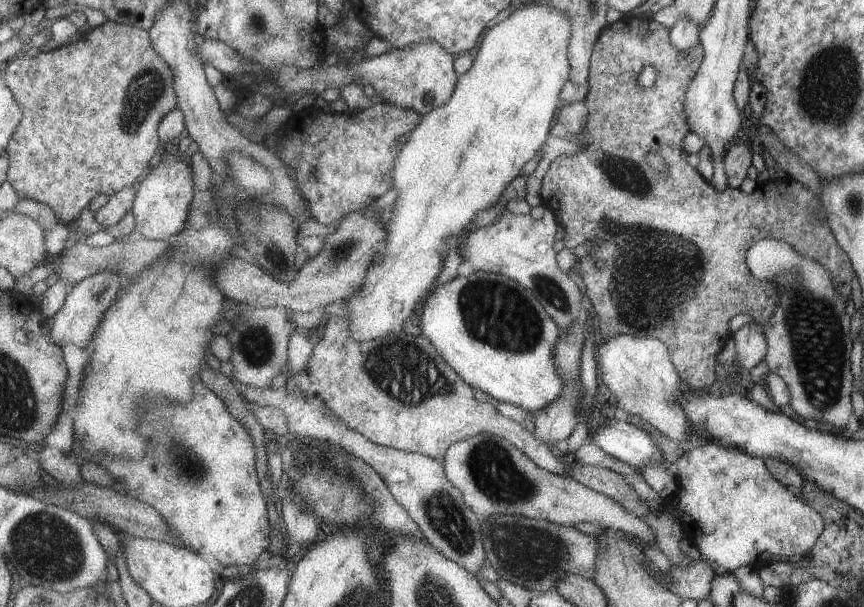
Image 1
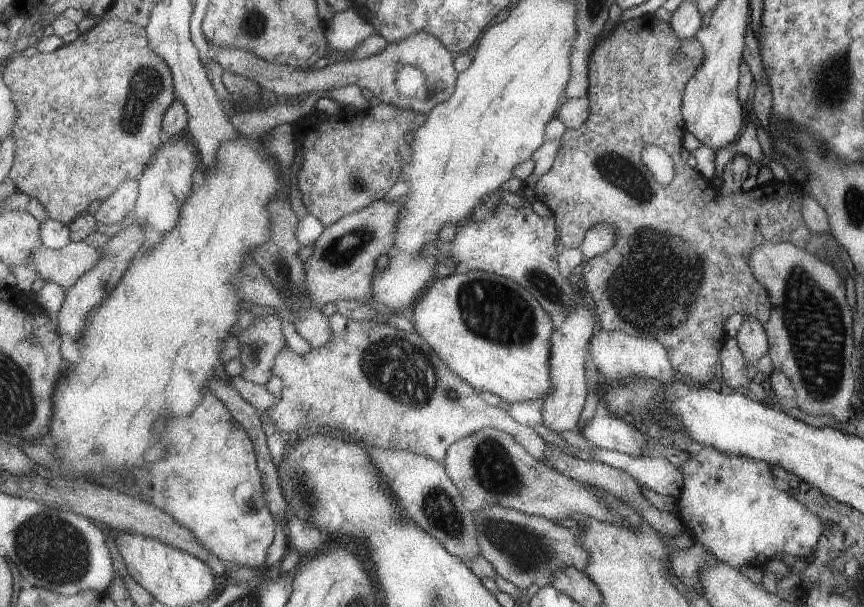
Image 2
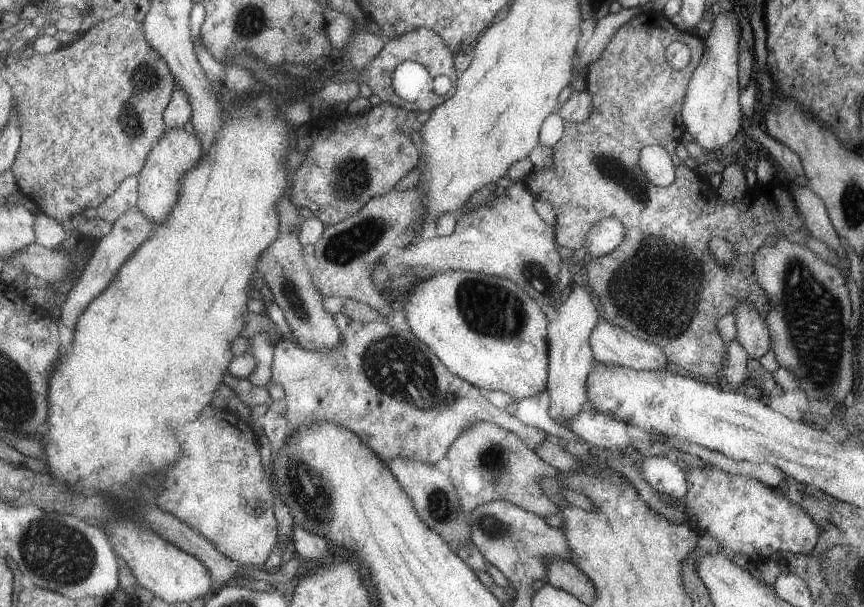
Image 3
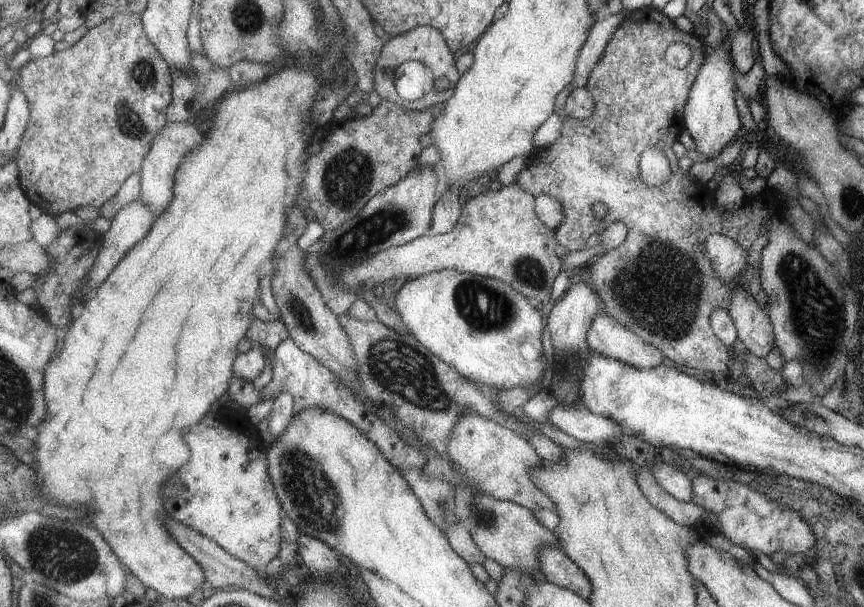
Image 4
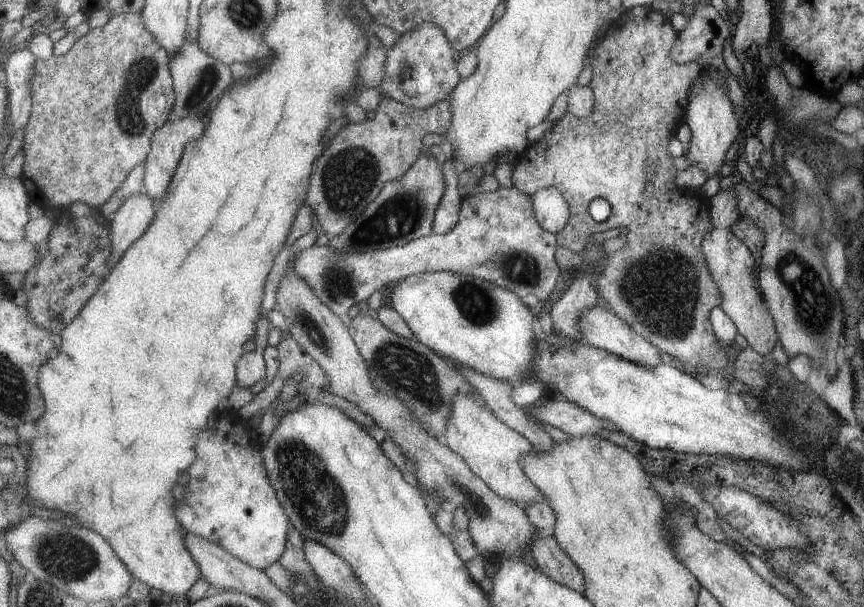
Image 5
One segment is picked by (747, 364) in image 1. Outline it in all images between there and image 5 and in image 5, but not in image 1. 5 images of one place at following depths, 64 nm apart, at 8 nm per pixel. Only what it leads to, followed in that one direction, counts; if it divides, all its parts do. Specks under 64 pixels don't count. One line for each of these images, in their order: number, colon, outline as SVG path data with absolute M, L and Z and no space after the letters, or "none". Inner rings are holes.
2: M745 318L737 336L735 336L739 350L743 354L743 360L747 366L755 366L757 360L761 356L767 354L769 350L769 340L767 340L767 332L763 328L763 324L759 324L759 320L753 318Z
3: M743 304L733 314L737 316L737 338L735 340L745 348L749 360L759 360L771 348L767 322L749 304Z
4: M745 290L733 292L733 300L727 310L735 324L737 338L745 344L749 354L757 358L765 358L775 346L773 326L765 310L767 308L761 308L757 300Z
5: M735 186L717 192L713 198L709 198L711 204L711 220L715 224L715 230L709 232L709 236L703 240L703 252L705 258L711 260L711 272L715 278L715 284L719 286L723 294L723 312L733 320L737 334L747 340L747 346L755 350L755 354L769 356L773 350L777 338L773 316L765 304L765 300L759 296L759 290L755 288L755 260L751 250L731 232L731 224L739 218L739 200L735 194Z

